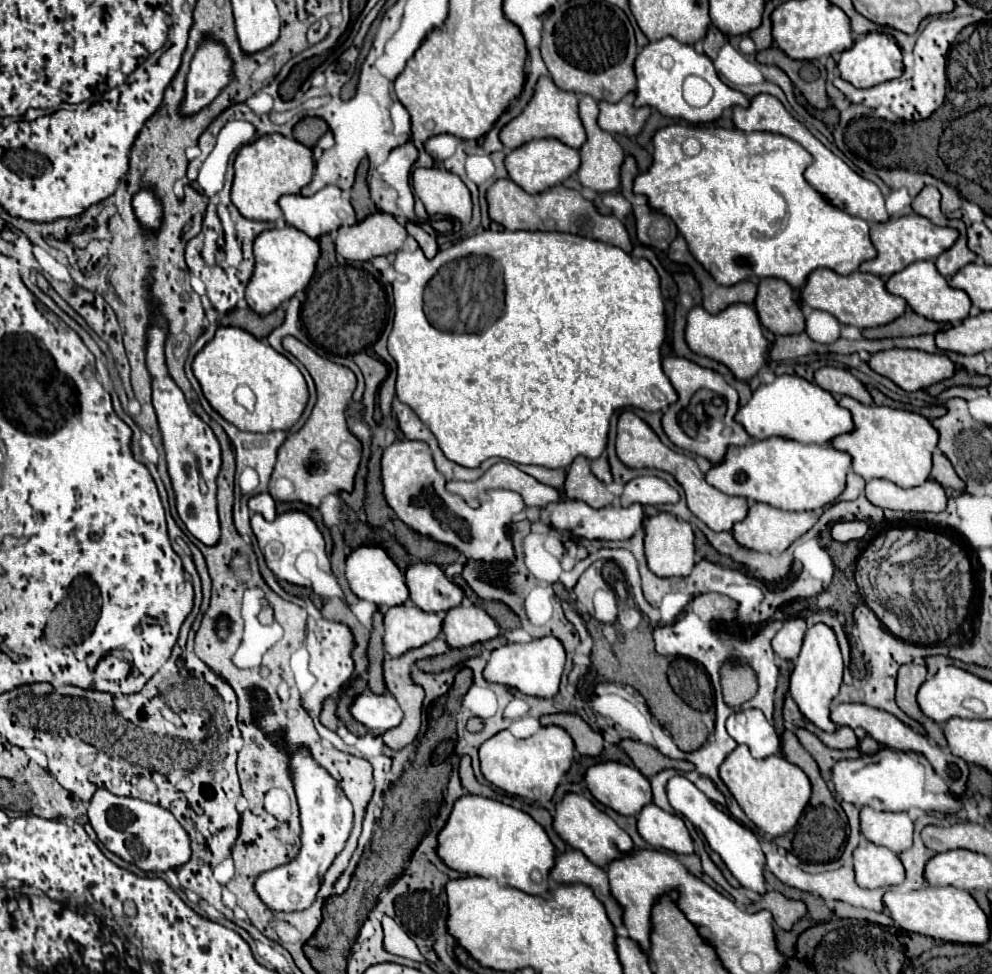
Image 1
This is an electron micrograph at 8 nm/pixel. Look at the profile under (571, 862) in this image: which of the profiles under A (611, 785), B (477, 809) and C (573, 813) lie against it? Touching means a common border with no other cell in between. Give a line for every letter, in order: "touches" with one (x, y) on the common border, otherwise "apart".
A: apart
B: touches (551, 868)
C: touches (586, 857)

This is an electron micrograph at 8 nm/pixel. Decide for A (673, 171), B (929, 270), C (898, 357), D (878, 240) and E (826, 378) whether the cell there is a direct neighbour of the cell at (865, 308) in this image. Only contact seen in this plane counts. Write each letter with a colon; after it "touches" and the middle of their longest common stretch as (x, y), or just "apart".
A: touches (826, 268)
B: touches (895, 294)
C: apart
D: touches (872, 274)
E: apart

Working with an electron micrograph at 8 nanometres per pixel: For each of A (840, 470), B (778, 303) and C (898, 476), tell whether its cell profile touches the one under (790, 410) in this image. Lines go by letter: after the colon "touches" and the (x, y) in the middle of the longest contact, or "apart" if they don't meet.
A: touches (790, 439)
B: apart
C: touches (850, 416)

